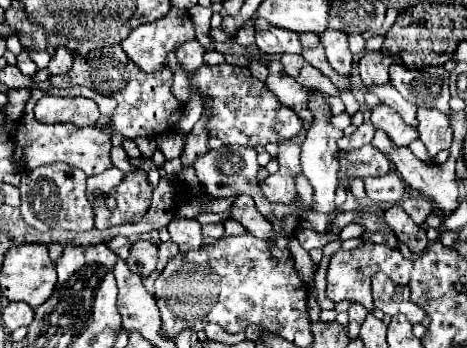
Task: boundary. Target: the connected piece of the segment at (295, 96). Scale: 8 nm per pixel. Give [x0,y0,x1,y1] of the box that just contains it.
[266,60,314,130]

